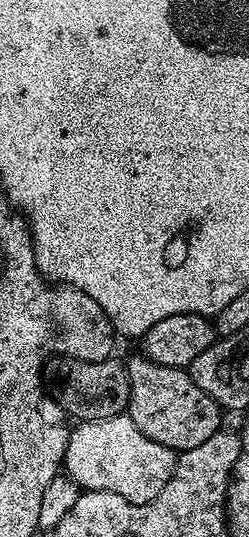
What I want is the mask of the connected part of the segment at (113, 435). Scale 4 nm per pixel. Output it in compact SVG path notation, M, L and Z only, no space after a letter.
M123 415L77 422L70 431L65 464L68 469L70 465L69 476L83 490L99 489L116 493L129 501L149 503L158 498L174 474L176 453L148 439L148 435L132 423L129 415Z

